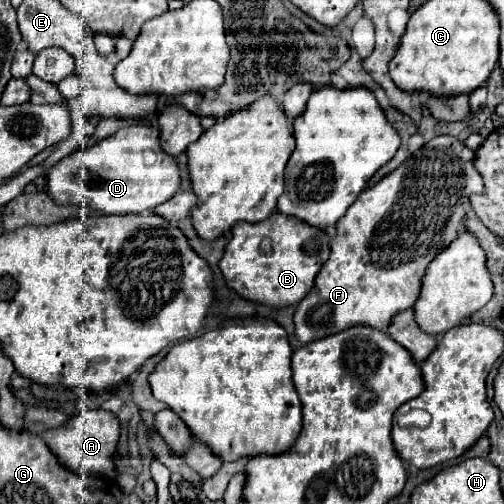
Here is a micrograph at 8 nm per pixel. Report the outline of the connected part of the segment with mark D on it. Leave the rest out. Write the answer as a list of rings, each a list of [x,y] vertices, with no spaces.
[[[135,124],[121,128],[117,134],[103,138],[95,142],[89,148],[81,148],[63,160],[59,160],[55,166],[47,172],[47,192],[55,200],[55,204],[75,204],[75,206],[87,206],[91,210],[103,212],[103,214],[141,214],[147,210],[153,210],[155,206],[167,202],[175,192],[179,190],[179,168],[173,156],[167,156],[159,148],[159,132],[151,124]]]

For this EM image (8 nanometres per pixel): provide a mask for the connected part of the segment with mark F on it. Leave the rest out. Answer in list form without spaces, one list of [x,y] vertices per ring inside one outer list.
[[[437,136],[405,160],[395,172],[373,188],[363,190],[355,204],[337,220],[337,236],[331,242],[331,256],[317,274],[315,288],[295,308],[295,338],[303,344],[327,338],[353,326],[387,330],[393,316],[415,304],[421,292],[421,278],[429,262],[445,250],[463,230],[465,208],[471,194],[483,192],[483,180],[473,166],[475,152],[453,136]]]

